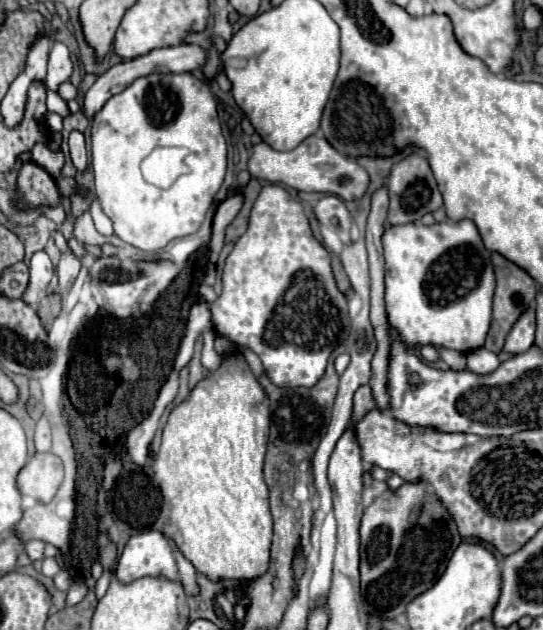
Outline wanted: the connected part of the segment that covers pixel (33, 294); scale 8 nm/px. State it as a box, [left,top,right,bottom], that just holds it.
[23,251,53,305]

